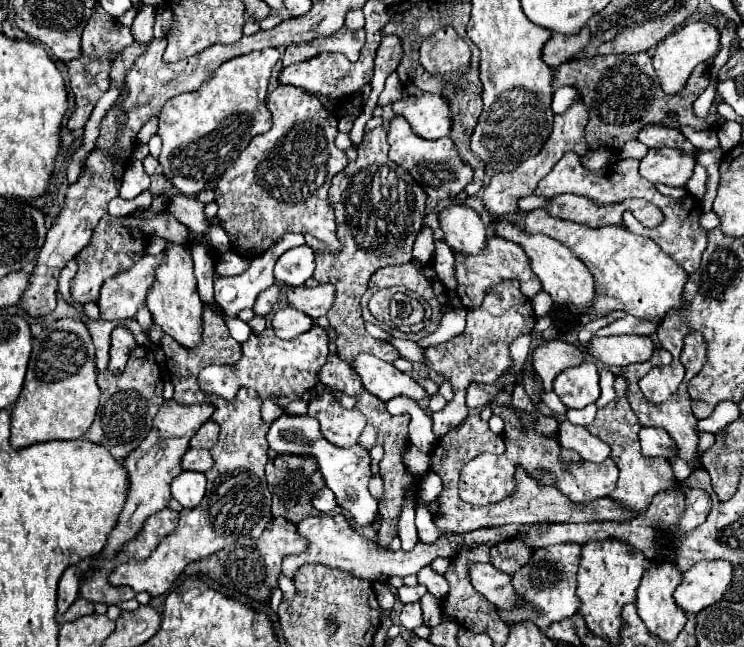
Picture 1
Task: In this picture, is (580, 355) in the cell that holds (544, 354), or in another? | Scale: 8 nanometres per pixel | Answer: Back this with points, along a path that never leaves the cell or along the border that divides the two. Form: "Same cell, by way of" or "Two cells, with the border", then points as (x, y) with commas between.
Same cell, by way of (561, 358)

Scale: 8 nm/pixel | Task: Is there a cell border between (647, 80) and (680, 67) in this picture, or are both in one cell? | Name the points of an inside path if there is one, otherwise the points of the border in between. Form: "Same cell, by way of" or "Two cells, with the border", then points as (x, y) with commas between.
Two cells, with the border (652, 56), (654, 70), (656, 70), (662, 90), (666, 94), (677, 94), (684, 88), (696, 66), (699, 66), (701, 63), (709, 64)

